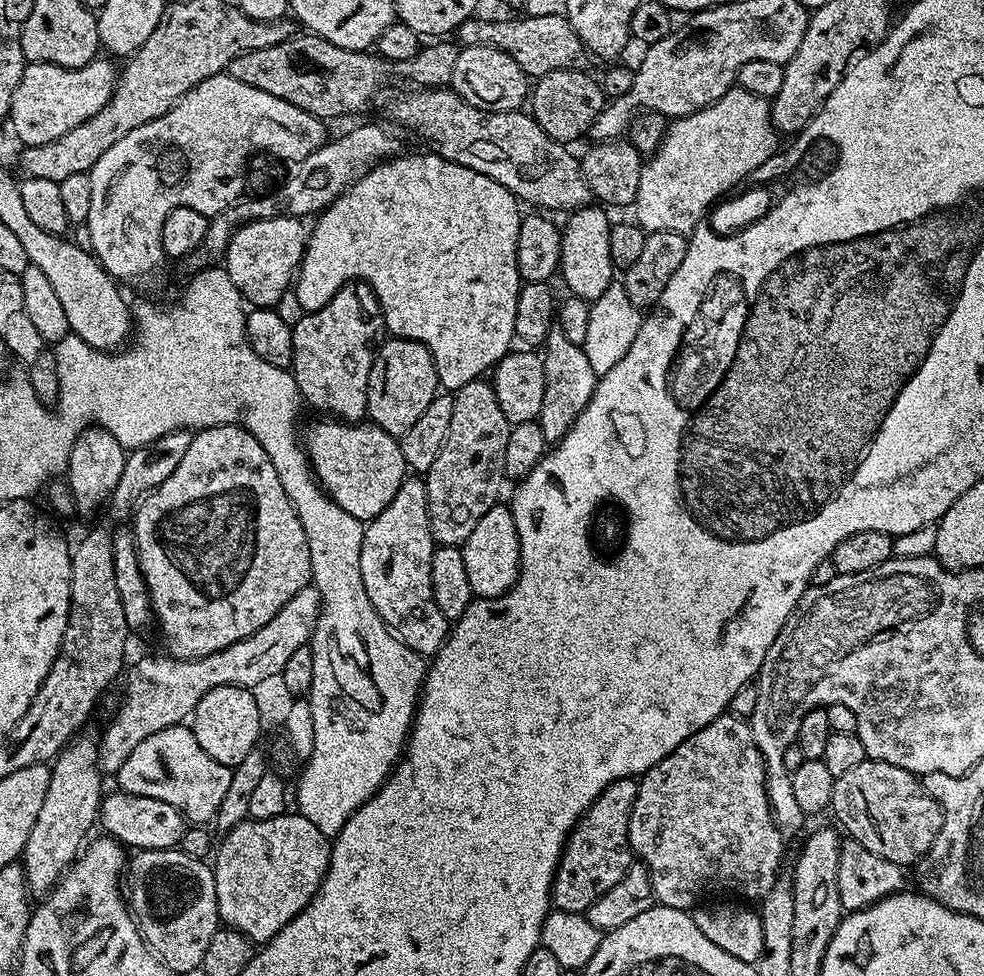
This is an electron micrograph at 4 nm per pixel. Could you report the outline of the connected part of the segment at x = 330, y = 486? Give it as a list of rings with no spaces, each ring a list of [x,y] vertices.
[[[335,418],[316,420],[306,432],[306,451],[312,474],[328,497],[346,514],[367,522],[390,506],[398,486],[406,478],[399,439],[371,422],[345,422]]]

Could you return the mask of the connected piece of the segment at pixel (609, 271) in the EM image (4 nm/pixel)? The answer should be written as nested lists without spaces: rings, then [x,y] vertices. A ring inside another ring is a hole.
[[[600,206],[577,208],[563,221],[560,237],[562,254],[560,255],[559,279],[564,279],[567,291],[571,295],[589,302],[602,298],[606,290],[614,283],[614,269],[610,258],[610,230],[613,221],[608,220]]]

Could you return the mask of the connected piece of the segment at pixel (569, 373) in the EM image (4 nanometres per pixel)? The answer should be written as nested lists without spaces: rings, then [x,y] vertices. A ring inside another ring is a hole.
[[[553,326],[542,345],[546,370],[546,398],[542,398],[542,410],[538,423],[546,434],[549,445],[555,446],[576,424],[578,414],[586,410],[590,398],[596,393],[596,371],[590,367],[583,347],[570,342],[559,326]]]

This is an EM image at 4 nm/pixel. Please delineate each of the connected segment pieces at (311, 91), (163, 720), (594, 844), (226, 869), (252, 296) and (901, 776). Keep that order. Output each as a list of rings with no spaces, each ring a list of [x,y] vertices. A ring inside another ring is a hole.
[[[297,34],[276,46],[250,50],[234,58],[226,72],[238,78],[238,82],[246,82],[246,86],[266,90],[266,94],[274,94],[274,98],[282,98],[319,116],[325,122],[331,122],[335,116],[352,116],[355,112],[366,111],[372,99],[379,94],[380,87],[392,75],[400,80],[409,80],[409,85],[418,88],[443,88],[451,85],[460,48],[450,41],[448,38],[440,38],[425,43],[428,45],[425,48],[423,45],[410,59],[392,62],[368,50],[351,52],[342,46],[334,46],[334,42],[326,42],[320,36]]]
[[[315,586],[298,590],[262,630],[254,630],[250,638],[242,638],[242,642],[234,642],[234,646],[226,646],[226,650],[218,650],[214,654],[206,654],[197,660],[178,660],[174,656],[144,656],[136,665],[126,672],[128,685],[124,688],[124,701],[116,712],[116,717],[108,724],[108,729],[99,739],[100,771],[114,774],[130,758],[134,746],[150,738],[150,734],[158,734],[158,730],[166,730],[175,724],[184,724],[196,711],[198,702],[210,690],[218,686],[238,686],[239,688],[259,689],[259,684],[267,680],[275,681],[286,661],[294,654],[294,650],[305,647],[312,639],[312,631],[320,617],[320,595]]]
[[[629,778],[606,786],[606,790],[602,790],[602,794],[573,826],[552,883],[552,908],[555,911],[587,913],[589,906],[602,898],[610,886],[618,886],[618,882],[622,882],[626,870],[634,862],[628,831],[630,814],[634,810],[636,785],[637,781]]]
[[[289,810],[278,818],[243,820],[234,830],[223,833],[214,852],[214,886],[218,898],[218,914],[227,927],[238,930],[253,945],[263,946],[272,940],[282,926],[289,924],[305,908],[319,890],[322,878],[328,869],[332,845],[330,838],[314,826],[305,816]]]
[[[275,216],[265,220],[252,220],[233,232],[228,243],[228,253],[224,255],[222,264],[228,269],[230,282],[238,286],[240,295],[249,305],[258,308],[272,308],[284,296],[284,291],[291,289],[294,277],[300,267],[300,261],[304,258],[304,245],[306,243],[306,228],[295,216]]]
[[[867,758],[859,766],[853,766],[847,774],[836,777],[830,812],[836,815],[835,823],[845,833],[848,831],[847,835],[851,839],[866,846],[866,850],[901,866],[915,865],[917,860],[928,853],[930,846],[934,846],[934,838],[938,838],[938,830],[942,830],[944,817],[939,802],[924,789],[923,783],[913,772],[890,766],[890,762]]]

